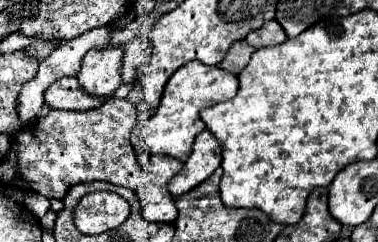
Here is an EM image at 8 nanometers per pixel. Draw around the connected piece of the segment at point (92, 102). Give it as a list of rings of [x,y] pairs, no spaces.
[[[69,77],[53,81],[53,85],[45,89],[43,99],[45,105],[49,105],[51,109],[65,109],[65,111],[89,111],[101,105],[101,101],[97,101],[95,97],[85,97],[85,93],[81,93],[81,87],[77,85],[77,79]]]

